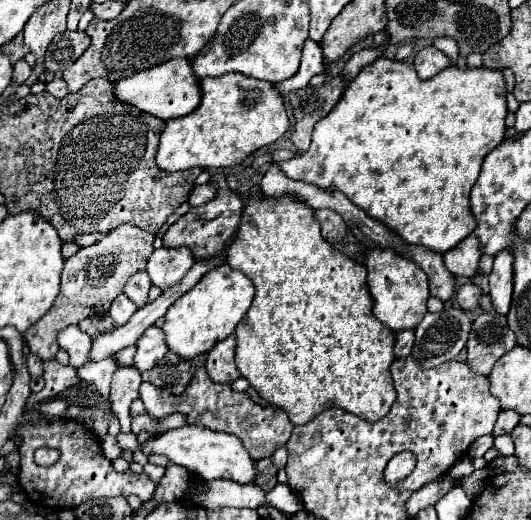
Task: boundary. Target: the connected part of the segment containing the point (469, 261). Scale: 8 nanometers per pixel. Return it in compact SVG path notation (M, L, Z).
M471 233L459 245L455 245L453 249L449 249L443 255L443 261L445 261L445 267L453 275L473 277L479 271L479 259L481 259L481 255L483 253L479 251L479 239L477 239L475 233Z

